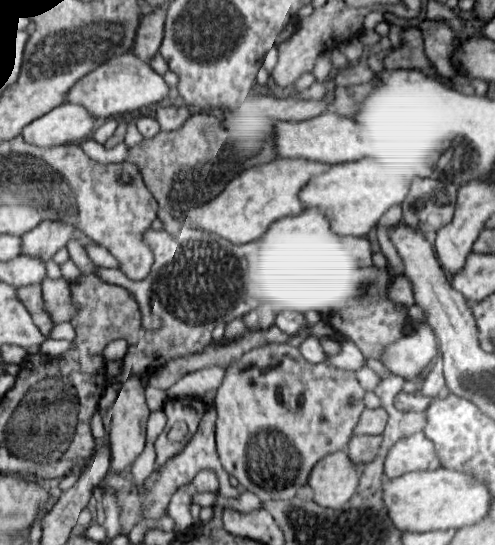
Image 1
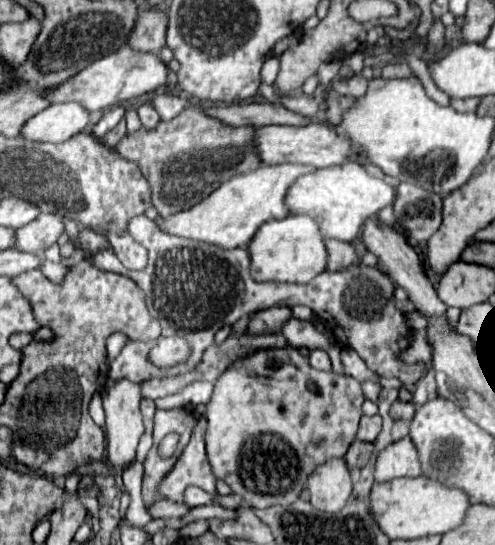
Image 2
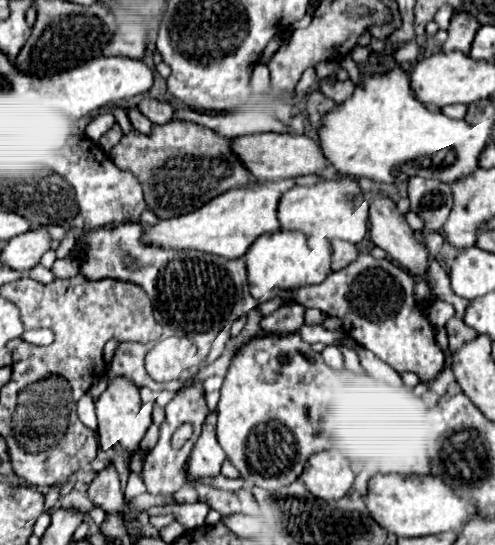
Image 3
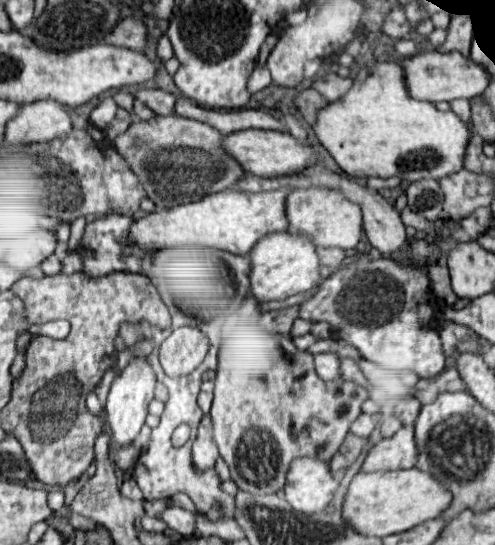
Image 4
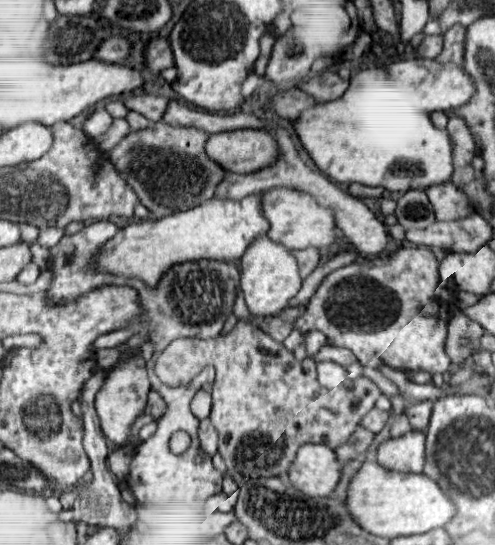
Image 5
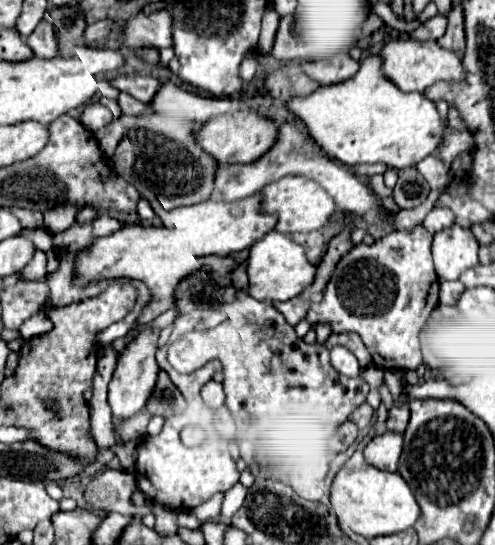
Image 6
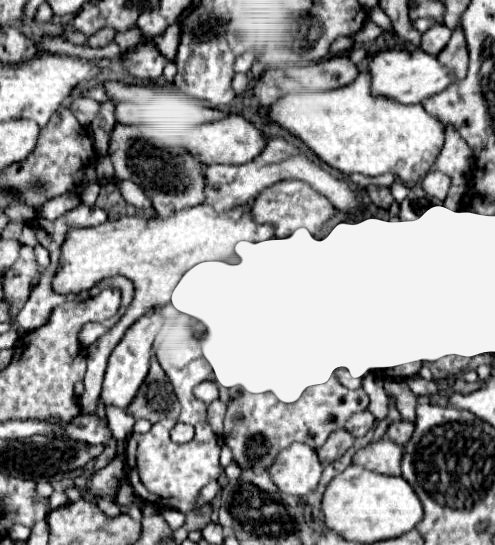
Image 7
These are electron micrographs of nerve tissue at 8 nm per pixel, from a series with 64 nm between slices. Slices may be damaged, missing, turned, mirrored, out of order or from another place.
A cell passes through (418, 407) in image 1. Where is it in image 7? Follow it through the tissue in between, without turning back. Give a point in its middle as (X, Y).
(400, 432)

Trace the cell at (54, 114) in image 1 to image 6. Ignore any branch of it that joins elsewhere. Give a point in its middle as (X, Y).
(11, 145)

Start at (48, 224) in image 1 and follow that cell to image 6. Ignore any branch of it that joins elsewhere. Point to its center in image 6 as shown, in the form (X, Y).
(10, 257)

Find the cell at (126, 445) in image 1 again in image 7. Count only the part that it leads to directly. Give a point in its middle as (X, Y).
(130, 361)

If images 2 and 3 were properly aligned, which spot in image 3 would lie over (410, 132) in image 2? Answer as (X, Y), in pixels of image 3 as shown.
(402, 138)

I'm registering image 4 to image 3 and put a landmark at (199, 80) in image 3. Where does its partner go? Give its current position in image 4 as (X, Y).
(207, 77)

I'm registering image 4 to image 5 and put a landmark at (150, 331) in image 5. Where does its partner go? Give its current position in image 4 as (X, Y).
(157, 318)

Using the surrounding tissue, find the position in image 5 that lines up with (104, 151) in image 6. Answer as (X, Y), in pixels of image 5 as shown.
(98, 153)

